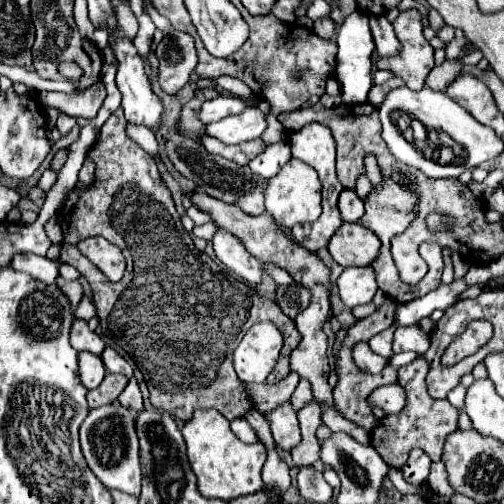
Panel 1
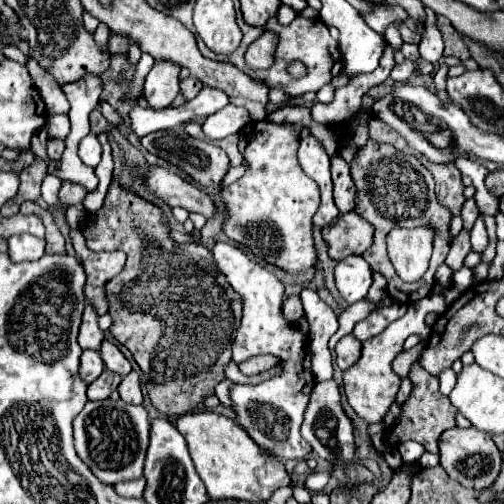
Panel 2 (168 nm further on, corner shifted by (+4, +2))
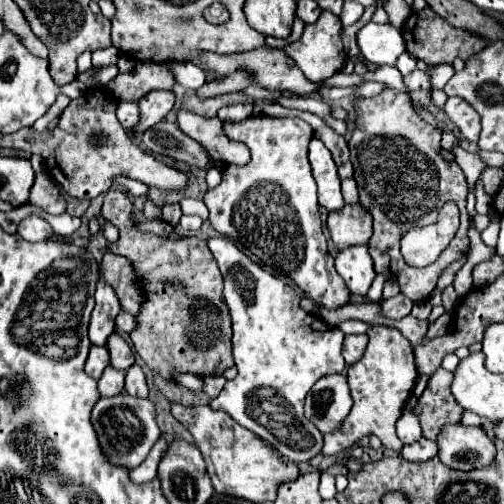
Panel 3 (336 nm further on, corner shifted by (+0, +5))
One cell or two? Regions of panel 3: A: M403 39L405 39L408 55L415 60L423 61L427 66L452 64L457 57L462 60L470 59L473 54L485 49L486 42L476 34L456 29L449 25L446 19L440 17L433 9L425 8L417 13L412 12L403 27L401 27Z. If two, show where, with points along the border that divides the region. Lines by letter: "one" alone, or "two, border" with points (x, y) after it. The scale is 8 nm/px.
A: one

